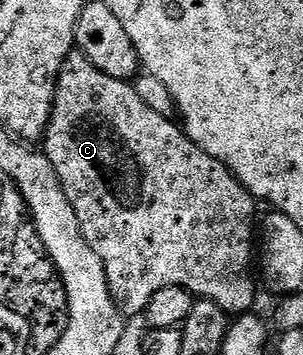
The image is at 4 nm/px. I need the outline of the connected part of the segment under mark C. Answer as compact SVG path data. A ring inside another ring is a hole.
M73 50L66 58L63 60L63 65L59 71L59 82L57 84L57 90L55 91L55 105L51 111L51 121L47 127L47 134L43 137L41 141L42 151L49 158L49 162L53 166L53 170L57 174L57 178L61 182L61 186L65 190L65 194L69 198L69 202L73 206L75 211L75 217L77 222L81 226L81 234L85 238L85 242L89 242L89 246L93 246L93 250L97 254L97 258L101 258L101 262L105 266L105 274L107 275L107 281L109 282L109 290L111 291L111 297L115 303L116 308L119 309L120 313L124 317L130 318L130 316L142 317L147 311L149 306L149 298L153 298L153 294L157 294L157 290L165 290L165 286L181 286L186 290L186 292L191 293L192 297L198 298L200 300L212 300L217 302L217 306L221 306L221 310L225 310L228 314L247 314L252 311L251 308L255 304L255 280L257 284L257 276L251 273L251 259L256 259L257 244L255 244L251 239L256 239L257 236L257 220L255 224L255 207L257 207L257 201L254 196L252 196L250 190L244 184L235 177L234 174L230 172L225 165L222 164L217 158L213 158L204 148L197 146L193 143L189 137L187 137L186 132L183 131L182 127L172 117L162 116L157 114L157 110L151 110L149 106L141 100L141 94L137 94L134 83L128 82L126 80L118 80L117 78L109 78L109 74L105 74L101 70L97 70L97 66L93 66L93 62L89 62L89 58L84 54L84 52Z

